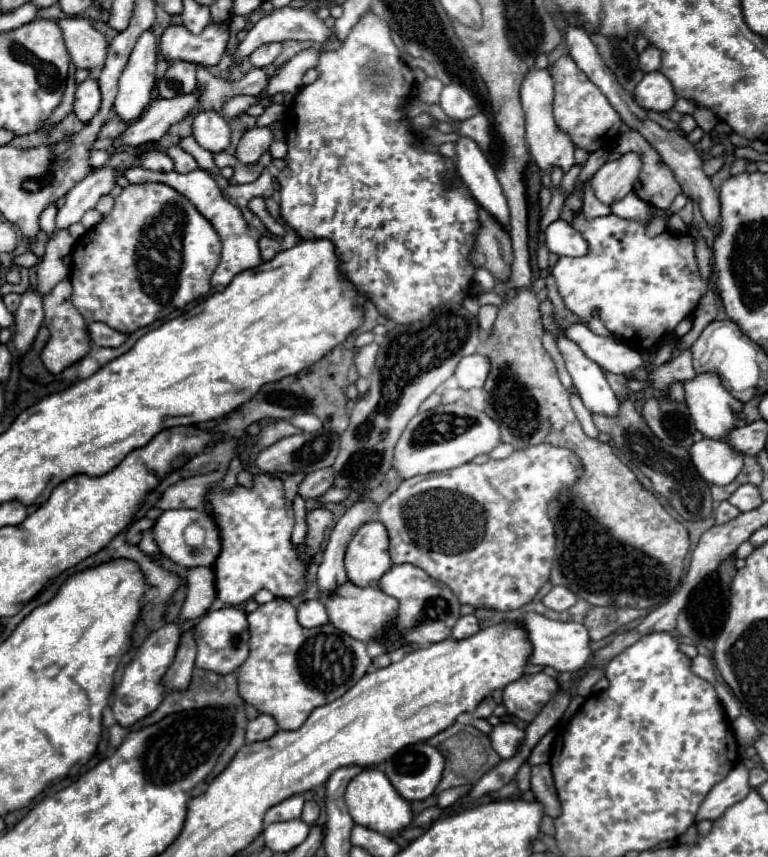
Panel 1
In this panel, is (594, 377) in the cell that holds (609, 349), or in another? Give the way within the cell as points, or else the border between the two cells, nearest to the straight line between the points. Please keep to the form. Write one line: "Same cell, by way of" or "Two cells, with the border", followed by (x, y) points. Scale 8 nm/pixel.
Two cells, with the border (566, 329), (567, 338), (576, 342), (581, 347), (581, 350), (591, 360), (597, 362), (606, 372)

